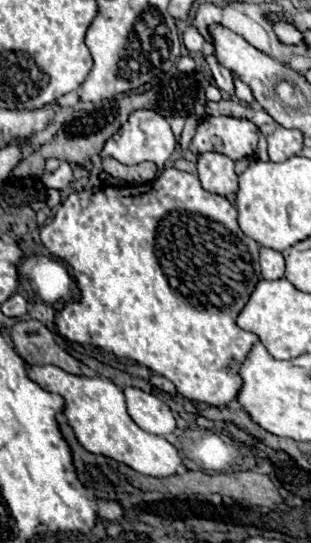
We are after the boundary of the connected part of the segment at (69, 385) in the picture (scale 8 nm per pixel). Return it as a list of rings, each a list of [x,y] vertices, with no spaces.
[[[32,365],[26,369],[28,377],[50,393],[58,393],[64,399],[64,417],[72,427],[78,443],[96,455],[110,457],[118,463],[128,465],[130,469],[150,475],[150,477],[168,477],[174,475],[182,465],[182,455],[170,445],[164,437],[152,435],[140,429],[130,415],[126,413],[124,393],[110,379],[104,377],[80,377],[62,371],[56,365]]]

